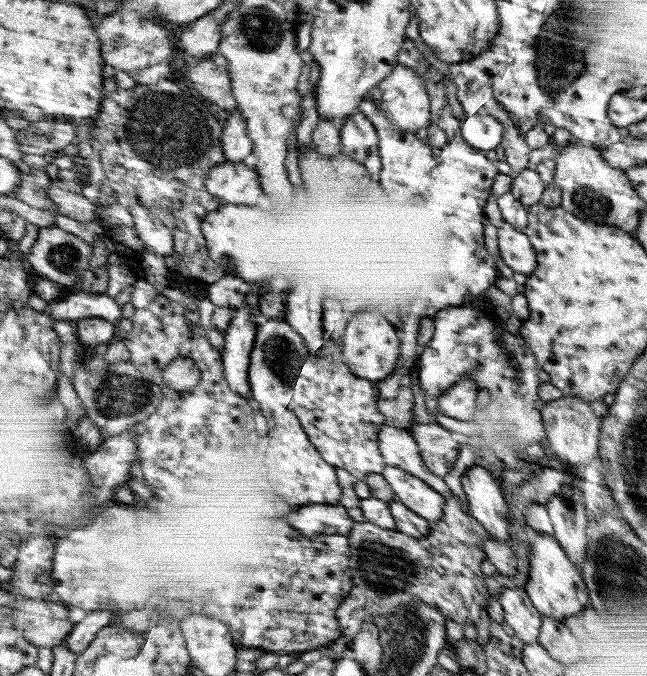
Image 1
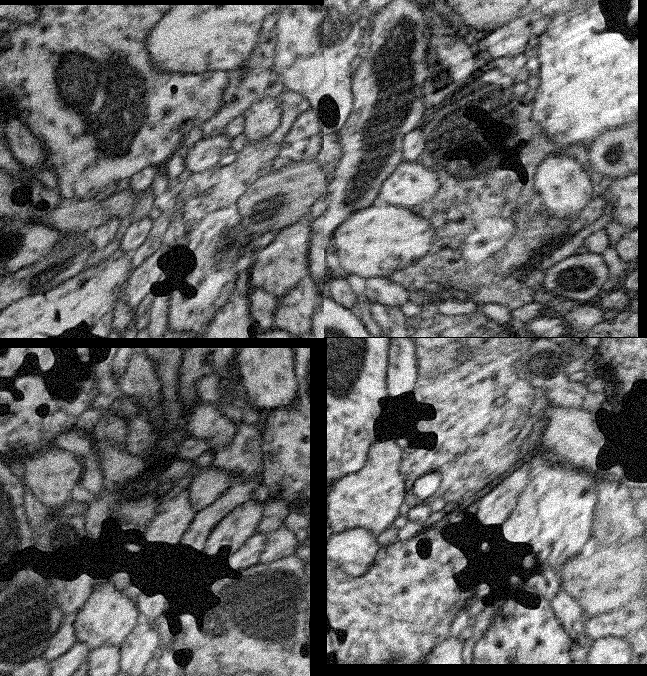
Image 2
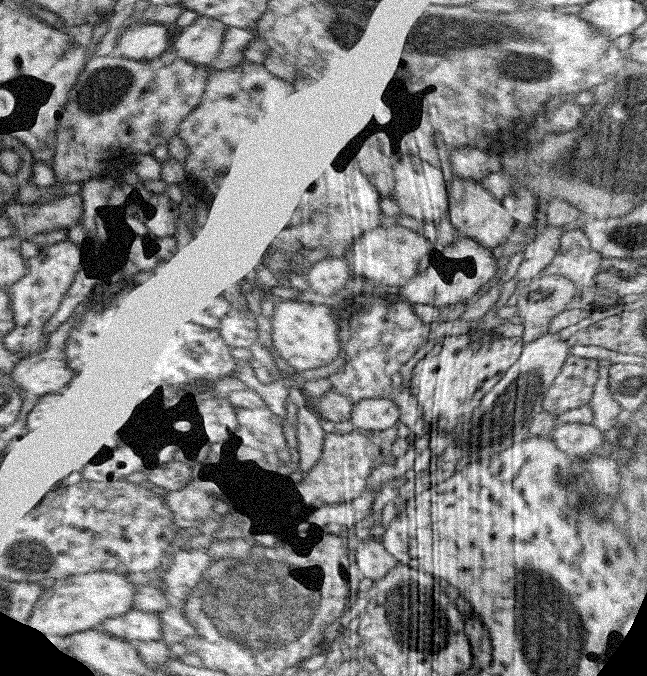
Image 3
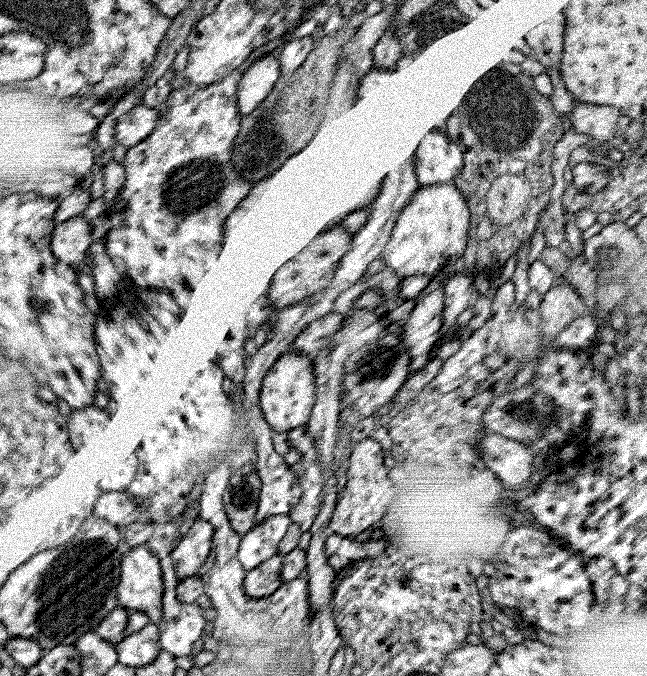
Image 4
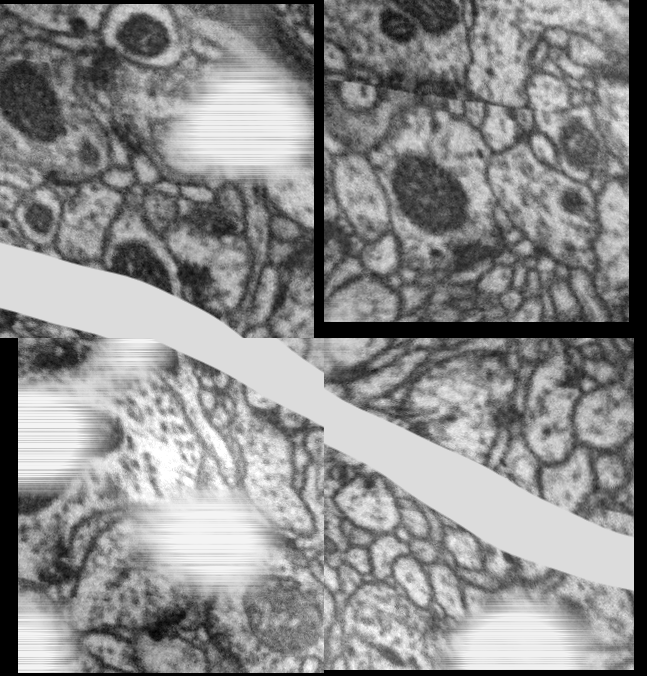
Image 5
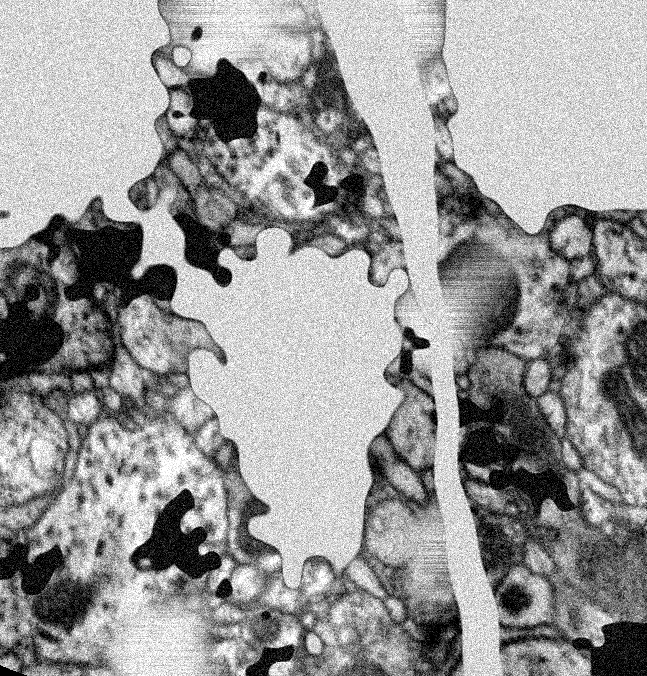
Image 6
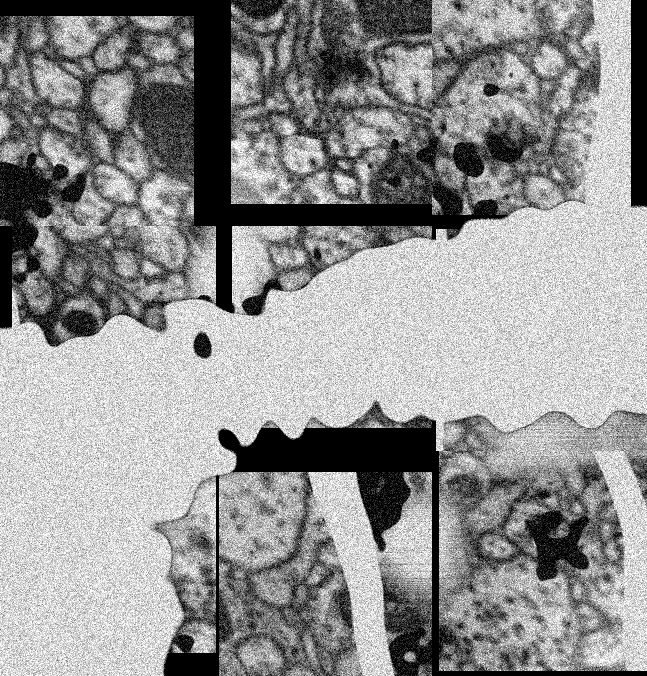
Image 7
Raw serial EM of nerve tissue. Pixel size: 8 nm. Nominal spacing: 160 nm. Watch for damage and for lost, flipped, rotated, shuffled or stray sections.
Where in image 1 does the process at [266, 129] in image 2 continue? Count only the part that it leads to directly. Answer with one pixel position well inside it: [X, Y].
[404, 95]

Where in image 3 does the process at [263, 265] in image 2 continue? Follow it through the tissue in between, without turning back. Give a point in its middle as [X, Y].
[385, 258]

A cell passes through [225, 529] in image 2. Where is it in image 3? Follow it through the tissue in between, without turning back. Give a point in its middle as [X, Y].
[214, 418]

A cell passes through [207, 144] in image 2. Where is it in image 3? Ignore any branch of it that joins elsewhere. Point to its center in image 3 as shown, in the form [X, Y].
[198, 42]

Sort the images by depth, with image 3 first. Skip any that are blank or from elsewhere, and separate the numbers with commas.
3, 5, 6, 7, 4, 1, 2

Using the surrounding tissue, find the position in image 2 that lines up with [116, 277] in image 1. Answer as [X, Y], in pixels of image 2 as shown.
[525, 288]

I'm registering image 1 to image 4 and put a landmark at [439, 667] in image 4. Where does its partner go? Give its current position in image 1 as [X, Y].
[229, 639]

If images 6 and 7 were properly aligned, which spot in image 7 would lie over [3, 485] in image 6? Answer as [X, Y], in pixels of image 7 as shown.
[462, 101]

